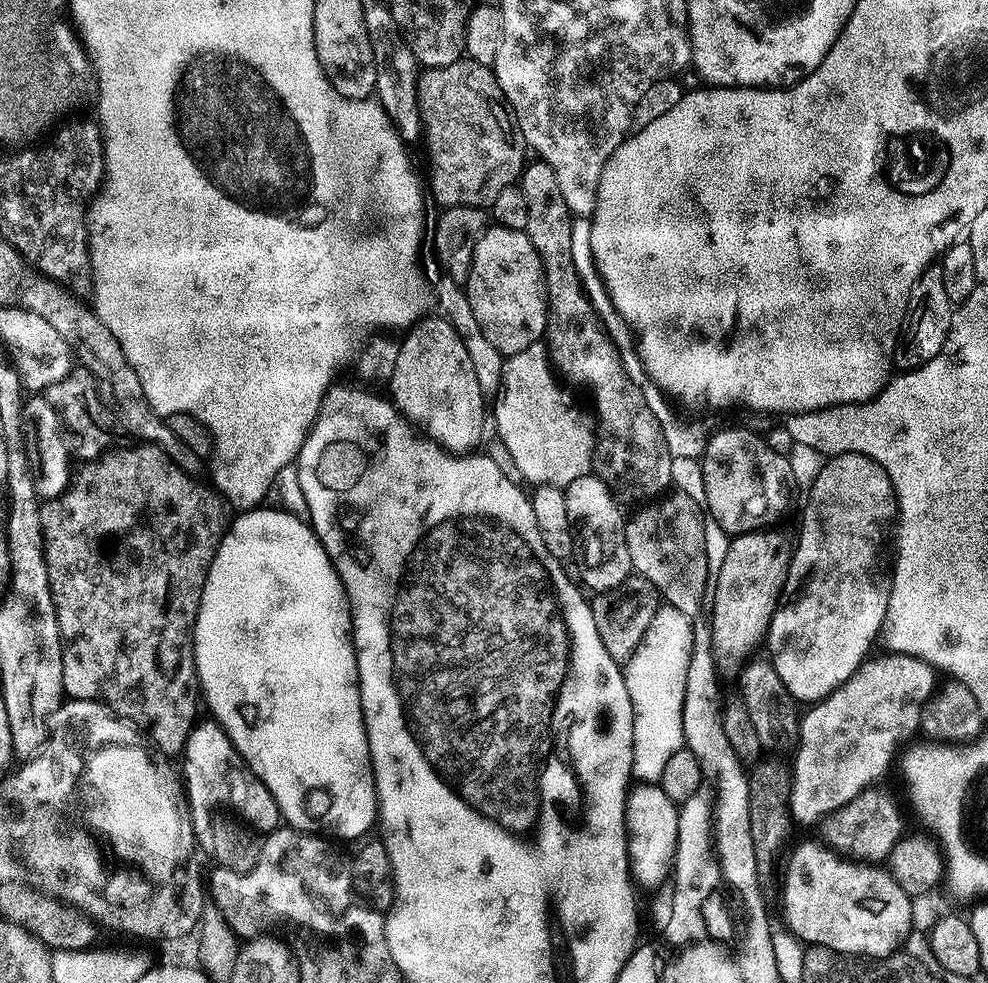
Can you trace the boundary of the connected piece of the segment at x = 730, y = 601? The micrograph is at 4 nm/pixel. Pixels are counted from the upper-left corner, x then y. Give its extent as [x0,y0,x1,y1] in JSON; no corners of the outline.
[710,530,790,677]

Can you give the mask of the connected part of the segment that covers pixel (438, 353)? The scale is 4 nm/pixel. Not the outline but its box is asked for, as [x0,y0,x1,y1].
[390,314,486,454]

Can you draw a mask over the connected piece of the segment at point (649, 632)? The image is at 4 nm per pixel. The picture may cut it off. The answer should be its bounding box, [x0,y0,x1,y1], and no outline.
[623,606,693,784]

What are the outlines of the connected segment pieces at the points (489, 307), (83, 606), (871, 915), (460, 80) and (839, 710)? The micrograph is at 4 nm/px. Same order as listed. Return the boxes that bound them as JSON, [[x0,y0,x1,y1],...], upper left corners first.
[[466,226,548,358],[40,443,230,758],[780,840,914,957],[418,59,526,209],[786,655,937,825]]

